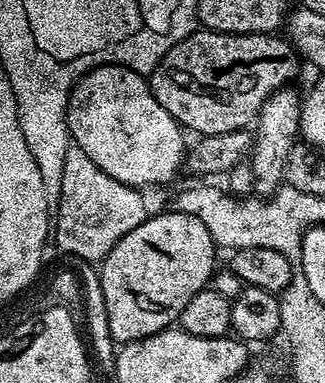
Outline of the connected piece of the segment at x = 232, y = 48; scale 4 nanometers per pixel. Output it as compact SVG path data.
M196 29L181 40L155 66L149 76L153 97L175 118L180 127L196 136L220 135L250 128L256 122L261 105L280 87L286 87L299 71L300 56L286 38L275 33L227 35L223 31Z

